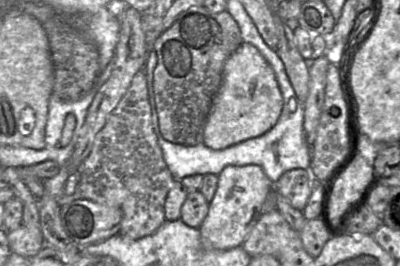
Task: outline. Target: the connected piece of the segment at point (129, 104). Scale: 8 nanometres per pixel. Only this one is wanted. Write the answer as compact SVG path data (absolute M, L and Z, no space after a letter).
M144 69L133 77L78 171L83 199L122 211L120 235L138 240L156 232L166 221L165 201L176 179L164 161L153 129Z

